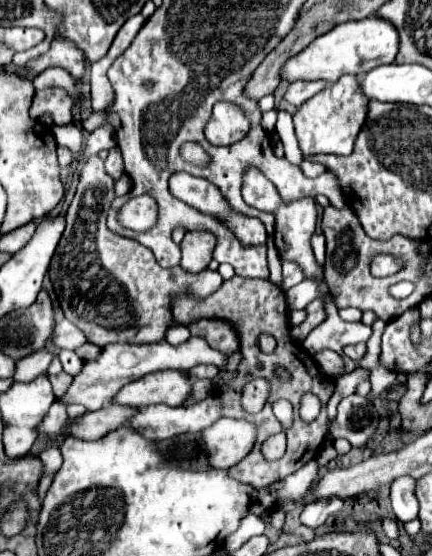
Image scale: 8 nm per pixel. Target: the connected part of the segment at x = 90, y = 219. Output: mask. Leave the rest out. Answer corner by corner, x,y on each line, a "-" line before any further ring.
91,156
89,162
85,164
85,168
81,170
75,198
69,204
69,210
65,216
67,226
59,240
55,256
49,264
49,278
51,278
51,284
55,288
55,294
59,298
65,318
69,322
73,322
87,336
89,342
93,342
101,348
107,344
115,344
115,342
119,342
119,344
159,342
165,338
165,328
173,324
171,294
181,292
183,288
189,288
193,292
193,296
205,298
221,286
223,278
219,276
219,272
213,272
209,268
199,274
189,274
179,266
159,268
159,264
149,248
145,248
143,244
139,244
135,240
111,234
105,226
105,220
107,220
107,210
111,206
111,200
115,198
113,184
115,182
107,176
107,172
103,168
103,160
99,156

